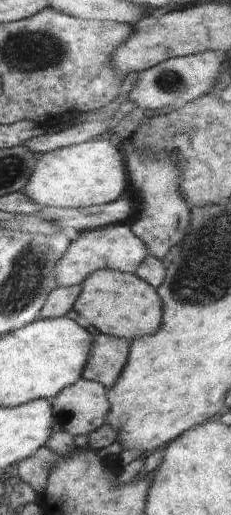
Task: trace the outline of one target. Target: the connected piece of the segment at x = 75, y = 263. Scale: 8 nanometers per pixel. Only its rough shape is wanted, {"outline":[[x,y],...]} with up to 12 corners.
{"outline":[[128,222],[80,231],[55,264],[57,286],[95,270],[133,273],[146,245]]}

